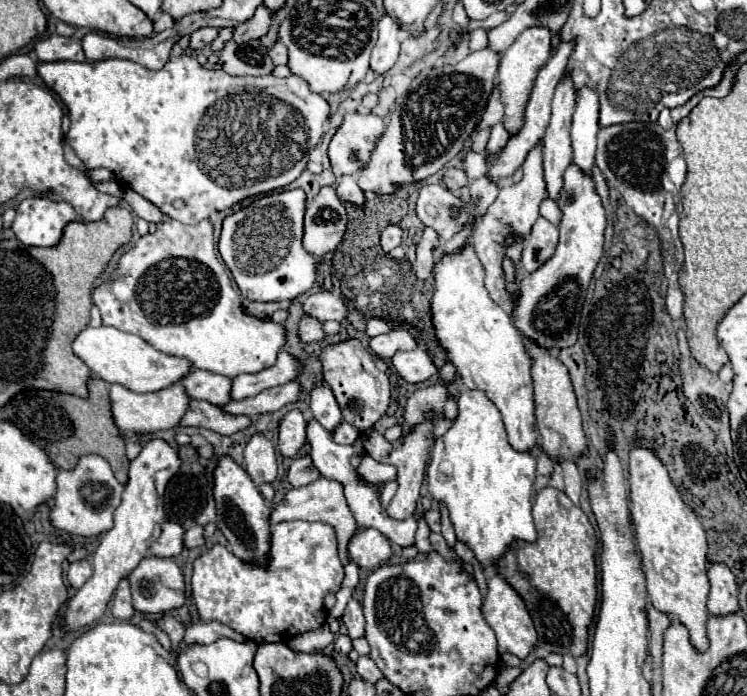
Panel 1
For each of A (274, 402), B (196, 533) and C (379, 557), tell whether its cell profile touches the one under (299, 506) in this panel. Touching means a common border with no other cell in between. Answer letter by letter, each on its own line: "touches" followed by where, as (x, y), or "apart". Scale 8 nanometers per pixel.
A: apart
B: apart
C: touches (348, 544)

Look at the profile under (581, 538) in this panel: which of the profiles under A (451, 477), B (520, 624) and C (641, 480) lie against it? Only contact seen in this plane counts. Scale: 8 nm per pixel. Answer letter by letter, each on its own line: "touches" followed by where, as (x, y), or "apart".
A: touches (522, 539)
B: touches (523, 600)
C: apart

